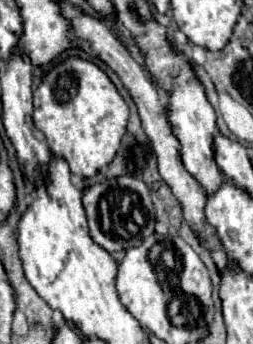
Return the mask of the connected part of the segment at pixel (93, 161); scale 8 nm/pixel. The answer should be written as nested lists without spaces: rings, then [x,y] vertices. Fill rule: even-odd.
[[[79,56],[65,58],[63,62],[53,66],[41,78],[41,82],[35,86],[33,104],[35,104],[35,110],[33,110],[35,126],[45,134],[51,152],[69,162],[69,168],[73,174],[91,178],[93,174],[97,174],[99,168],[107,166],[115,158],[121,138],[127,132],[125,126],[127,126],[127,118],[129,118],[129,108],[127,108],[123,96],[117,92],[115,84],[109,80],[109,76],[97,64],[83,60]]]

